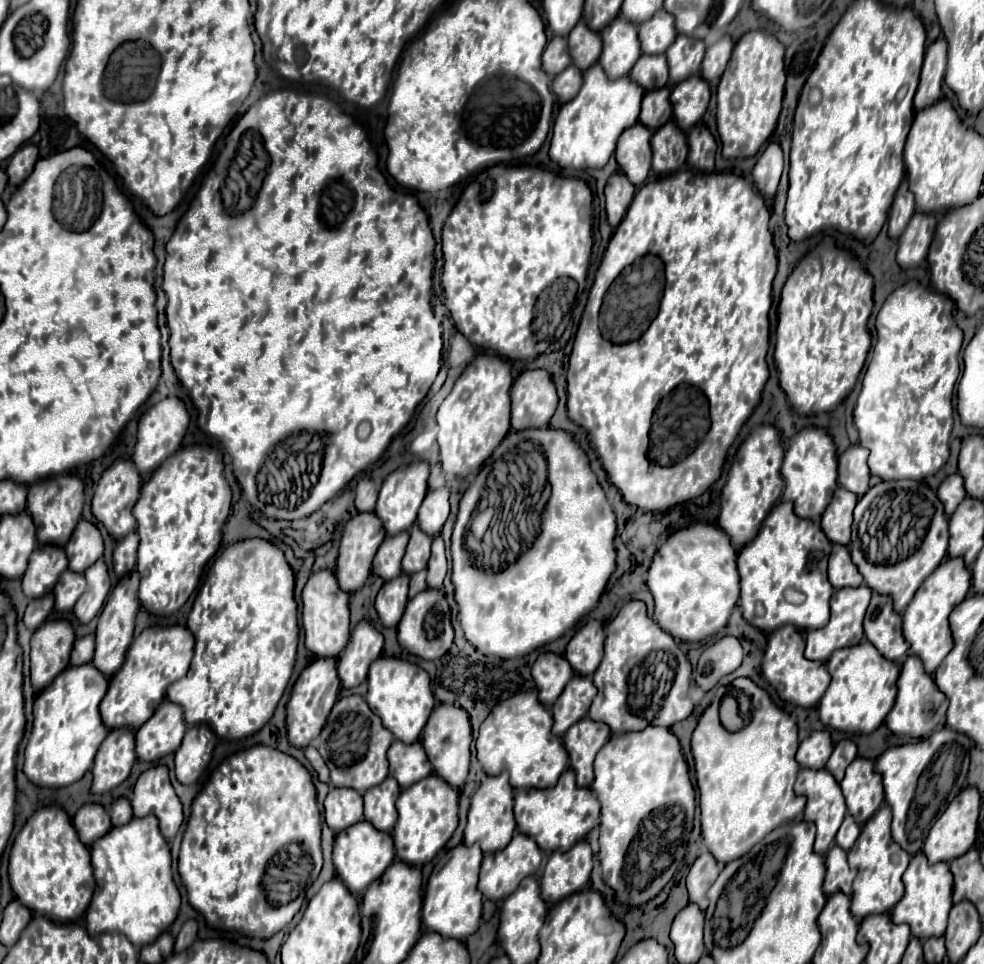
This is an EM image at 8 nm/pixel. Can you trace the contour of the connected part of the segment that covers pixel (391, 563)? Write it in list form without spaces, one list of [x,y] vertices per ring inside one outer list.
[[[403,531],[403,535],[395,535],[395,539],[387,537],[381,543],[381,547],[373,559],[373,573],[379,575],[383,581],[391,581],[391,579],[399,577],[403,573],[401,559],[405,555],[407,541],[409,541],[407,531]]]

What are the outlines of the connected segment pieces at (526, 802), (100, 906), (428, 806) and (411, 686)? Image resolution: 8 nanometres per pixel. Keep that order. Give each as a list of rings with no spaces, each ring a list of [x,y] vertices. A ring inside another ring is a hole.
[[[567,769],[563,773],[563,779],[559,779],[559,783],[547,791],[517,791],[513,813],[517,831],[535,839],[539,849],[569,851],[575,843],[583,841],[587,833],[599,823],[599,801],[591,789],[579,787],[575,773]],[[559,789],[563,789],[563,795],[557,795]]]
[[[149,815],[131,819],[123,827],[113,827],[111,835],[91,845],[91,861],[95,869],[95,899],[85,915],[89,935],[123,933],[137,947],[153,943],[177,919],[181,893],[173,879],[169,843],[159,831],[159,821]]]
[[[429,775],[419,783],[403,789],[397,799],[399,819],[393,829],[395,841],[395,857],[407,865],[425,865],[435,859],[435,855],[447,845],[451,839],[459,819],[457,819],[457,799],[459,793],[451,789],[437,775]]]
[[[381,657],[371,665],[367,687],[369,687],[367,703],[371,711],[375,711],[375,715],[383,721],[383,727],[389,729],[395,735],[395,739],[407,745],[419,741],[421,731],[427,725],[427,719],[435,707],[429,675],[409,661]]]

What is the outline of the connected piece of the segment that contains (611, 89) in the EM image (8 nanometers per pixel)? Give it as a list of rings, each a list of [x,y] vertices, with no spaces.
[[[595,65],[583,75],[583,87],[575,99],[565,103],[555,119],[549,157],[559,167],[571,169],[601,169],[615,153],[619,135],[639,123],[643,87],[635,87],[631,79],[607,79],[605,71]]]

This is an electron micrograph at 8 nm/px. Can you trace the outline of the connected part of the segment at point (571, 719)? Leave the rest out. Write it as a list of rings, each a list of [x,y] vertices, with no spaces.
[[[575,675],[571,683],[567,683],[563,695],[559,697],[559,703],[551,707],[551,713],[555,719],[553,733],[557,737],[563,737],[563,733],[567,733],[571,725],[581,721],[587,715],[595,695],[597,695],[597,687],[593,685],[591,677]]]

